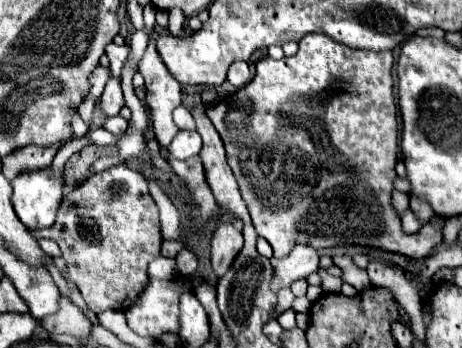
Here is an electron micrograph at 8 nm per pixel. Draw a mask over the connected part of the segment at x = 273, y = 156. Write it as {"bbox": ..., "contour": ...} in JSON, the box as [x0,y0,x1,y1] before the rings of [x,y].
{"bbox":[206,34,442,260],"contour":[[[306,34],[300,40],[300,50],[296,56],[282,58],[282,60],[262,58],[256,64],[256,76],[250,84],[240,88],[230,98],[222,100],[218,106],[212,106],[206,110],[208,118],[212,120],[214,128],[218,130],[218,134],[226,146],[228,166],[232,168],[232,172],[238,180],[240,194],[242,194],[242,198],[248,206],[248,212],[252,216],[252,224],[254,224],[258,236],[264,236],[270,242],[270,246],[274,248],[274,258],[278,258],[278,260],[286,258],[293,246],[298,243],[308,243],[316,246],[316,248],[340,246],[340,244],[362,244],[362,246],[366,244],[366,246],[382,248],[388,252],[398,252],[398,254],[404,254],[410,258],[430,256],[432,250],[442,244],[442,226],[438,228],[434,224],[428,224],[428,226],[424,226],[424,230],[418,230],[416,234],[408,236],[402,232],[400,218],[396,216],[396,212],[390,206],[392,180],[396,176],[394,164],[396,164],[396,156],[398,156],[398,130],[396,130],[398,122],[396,122],[396,104],[394,104],[394,96],[392,96],[392,84],[394,84],[392,82],[392,64],[394,64],[394,58],[392,58],[390,50],[384,50],[384,52],[356,50],[356,48],[340,44],[340,42],[336,42],[324,34]]]}

